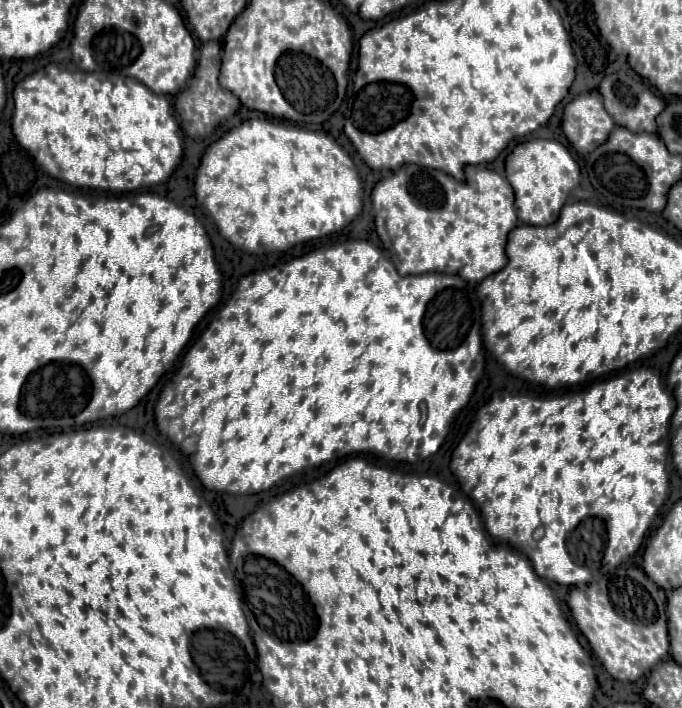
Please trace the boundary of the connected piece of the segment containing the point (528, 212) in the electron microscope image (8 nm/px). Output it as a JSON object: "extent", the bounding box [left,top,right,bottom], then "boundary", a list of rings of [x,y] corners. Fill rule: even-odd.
{"extent":[506,139,580,225],"boundary":[[[530,139],[518,143],[506,157],[506,179],[510,181],[516,195],[516,213],[522,223],[528,225],[550,225],[560,215],[570,191],[580,181],[580,169],[568,149],[552,139]]]}

